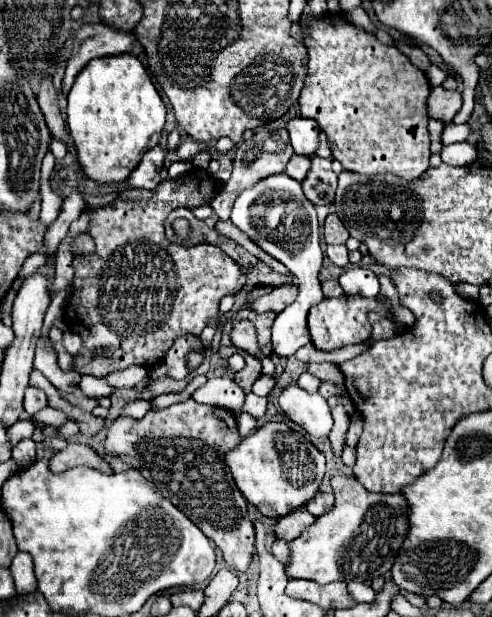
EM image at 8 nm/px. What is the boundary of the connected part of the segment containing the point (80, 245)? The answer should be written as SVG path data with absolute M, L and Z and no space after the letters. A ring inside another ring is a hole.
M79 234L73 242L73 254L83 254L83 252L93 252L93 238L89 234Z

